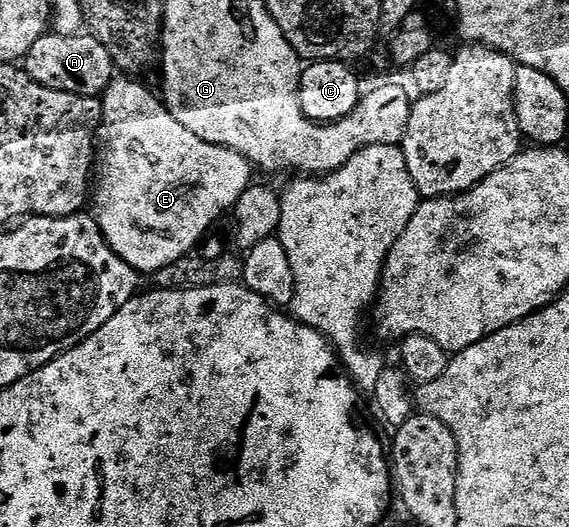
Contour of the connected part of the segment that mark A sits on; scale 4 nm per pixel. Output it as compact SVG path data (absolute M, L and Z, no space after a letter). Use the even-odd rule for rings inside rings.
M44 33L27 49L23 70L33 83L55 89L59 93L75 93L100 97L115 78L115 64L111 53L92 33L59 35ZM114 71L114 72L113 72Z

